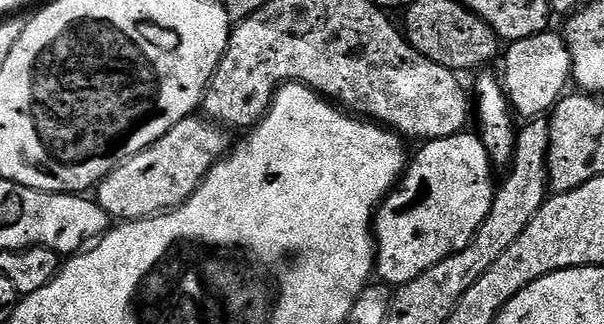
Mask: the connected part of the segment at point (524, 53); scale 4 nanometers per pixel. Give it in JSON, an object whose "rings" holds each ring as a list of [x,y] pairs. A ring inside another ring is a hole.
{"rings":[[[548,29],[540,35],[516,39],[508,46],[511,48],[507,56],[506,51],[502,56],[501,82],[507,91],[507,100],[516,116],[524,120],[538,119],[550,113],[572,82],[571,50],[567,47],[566,38],[562,34],[554,35],[553,31]]]}

